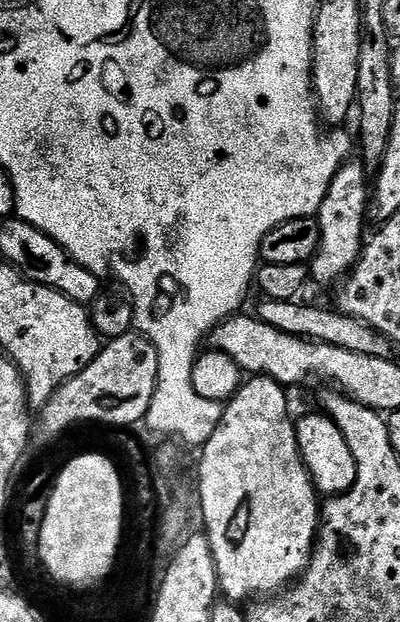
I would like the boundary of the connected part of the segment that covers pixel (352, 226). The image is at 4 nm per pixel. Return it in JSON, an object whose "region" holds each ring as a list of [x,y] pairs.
{"region":[[[349,158],[334,174],[334,182],[322,198],[322,206],[316,211],[315,222],[320,227],[320,244],[316,255],[310,261],[310,276],[320,284],[332,284],[343,281],[360,257],[360,250],[366,243],[364,220],[368,216],[370,203],[370,172],[359,159]]]}

